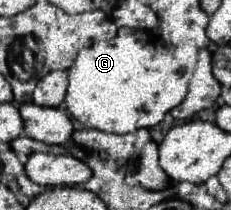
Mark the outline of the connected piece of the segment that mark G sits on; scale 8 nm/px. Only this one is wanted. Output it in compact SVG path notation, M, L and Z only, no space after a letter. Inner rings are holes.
M137 33L117 35L113 39L83 47L71 69L65 103L69 113L85 127L129 133L141 127L153 127L183 103L189 91L189 79L197 65L195 47L175 47L159 41L141 39Z

